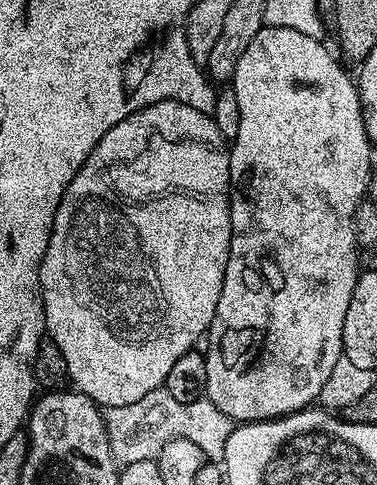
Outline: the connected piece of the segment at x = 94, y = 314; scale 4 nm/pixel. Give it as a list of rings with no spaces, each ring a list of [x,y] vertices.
[[[177,100],[154,102],[139,108],[106,130],[78,174],[74,174],[70,186],[66,186],[62,202],[58,202],[46,254],[40,263],[44,331],[47,339],[52,340],[58,350],[62,350],[62,358],[66,358],[69,381],[101,409],[129,405],[155,388],[164,387],[164,380],[170,374],[174,362],[178,362],[182,354],[193,351],[194,341],[207,333],[208,327],[214,322],[214,310],[218,310],[218,297],[222,294],[222,278],[226,278],[226,262],[230,258],[232,237],[229,147],[229,141],[225,140],[207,111],[186,106]]]

